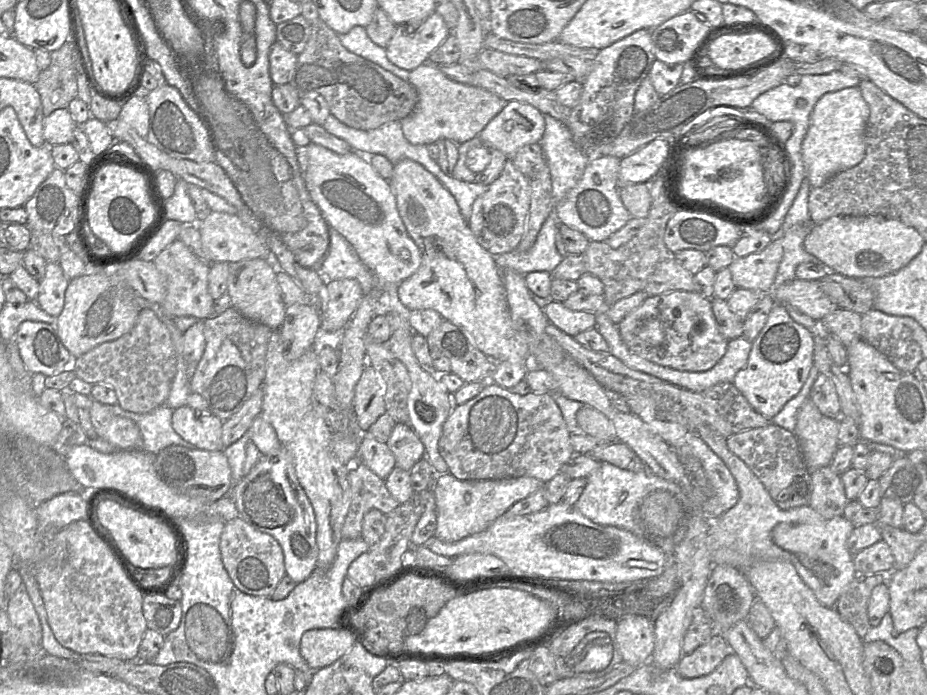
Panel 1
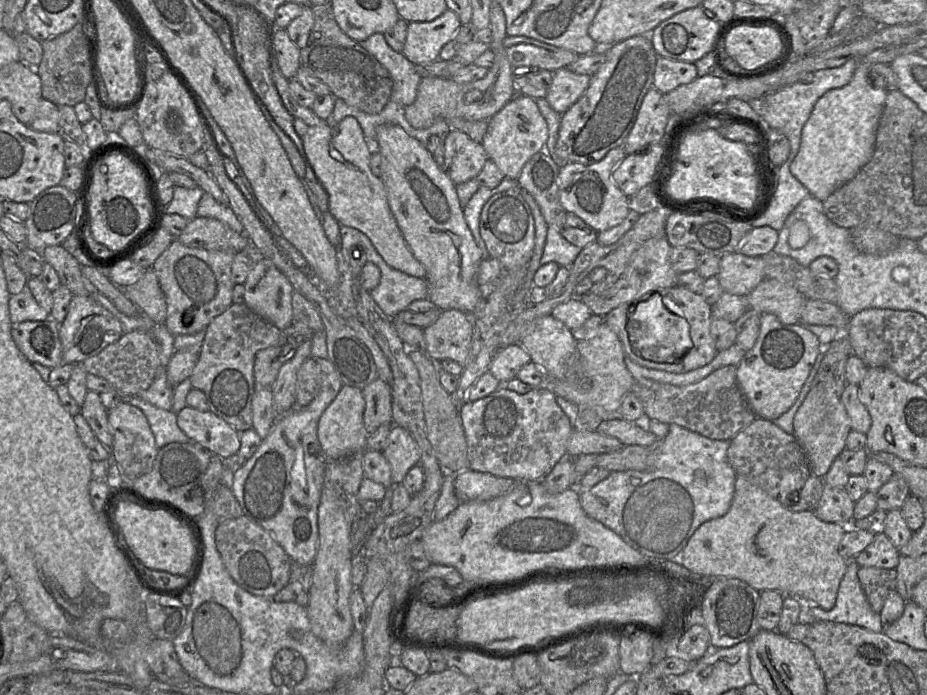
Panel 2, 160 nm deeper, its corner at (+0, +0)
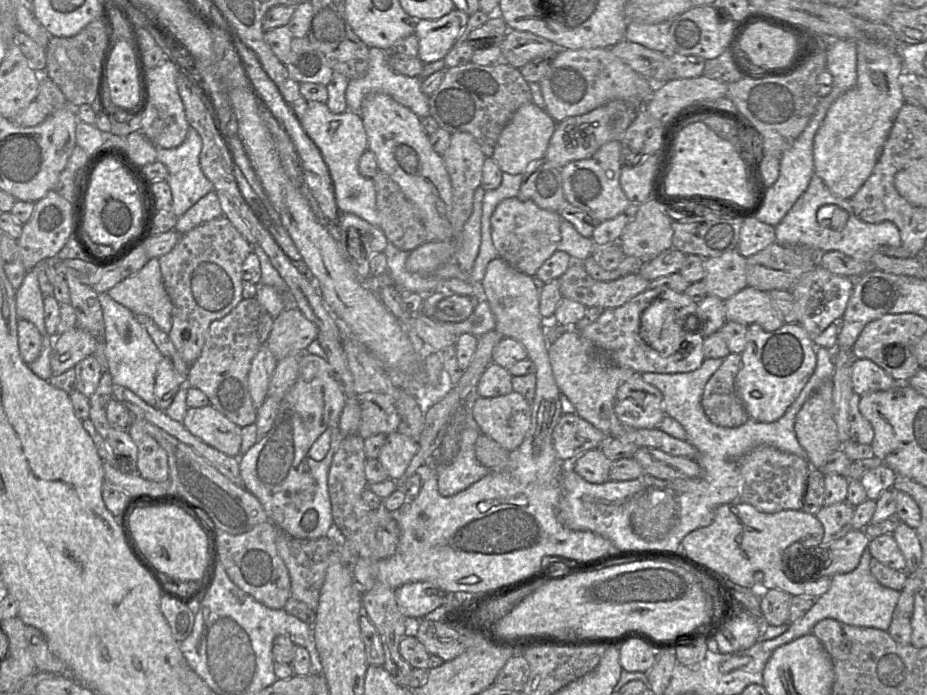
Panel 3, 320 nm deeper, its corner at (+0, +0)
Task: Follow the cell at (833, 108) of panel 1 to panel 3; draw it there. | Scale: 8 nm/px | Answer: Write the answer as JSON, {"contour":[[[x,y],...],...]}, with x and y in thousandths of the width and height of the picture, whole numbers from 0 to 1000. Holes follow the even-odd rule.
{"contour":[[[922,60],[924,118],[898,148],[877,203],[878,249],[907,285],[918,285],[940,252],[963,176],[977,147],[972,125],[980,117],[970,72]]]}

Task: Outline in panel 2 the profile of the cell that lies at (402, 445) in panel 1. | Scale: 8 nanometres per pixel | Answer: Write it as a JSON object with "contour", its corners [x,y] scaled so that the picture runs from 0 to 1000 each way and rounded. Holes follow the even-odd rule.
{"contour":[[[424,612],[413,655],[422,672],[424,698],[436,692],[439,681],[454,665],[454,649],[446,627],[436,616]]]}

